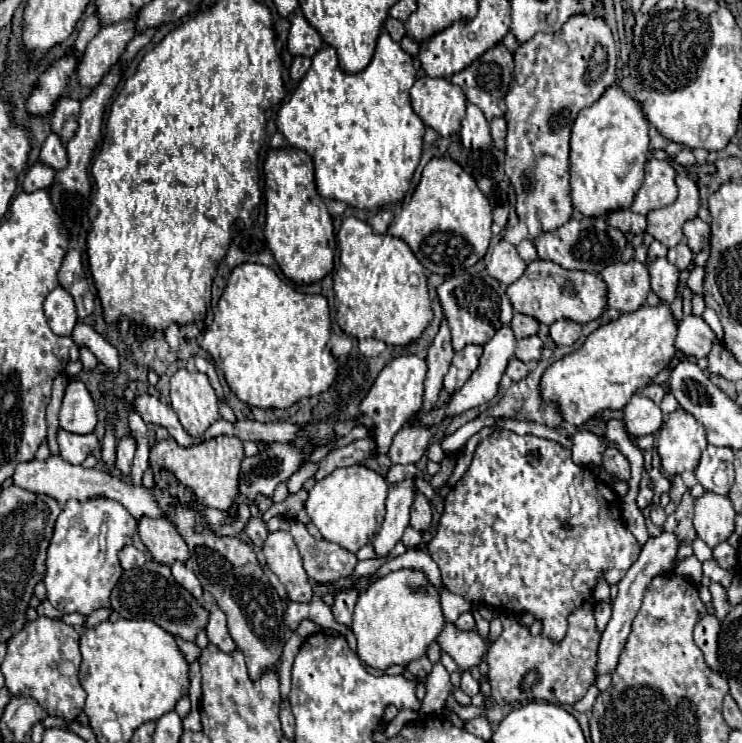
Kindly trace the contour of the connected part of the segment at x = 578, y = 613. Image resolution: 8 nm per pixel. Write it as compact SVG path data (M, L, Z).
M583 605L571 613L567 635L561 643L551 643L543 635L533 637L527 627L521 627L513 615L499 615L503 621L501 637L487 651L489 665L489 699L503 699L505 703L531 703L547 701L561 705L575 705L587 689L595 683L595 647L601 633L595 627L593 607Z

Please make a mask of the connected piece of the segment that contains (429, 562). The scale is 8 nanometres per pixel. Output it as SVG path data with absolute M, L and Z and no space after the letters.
M407 549L405 555L399 555L399 557L395 557L395 559L389 559L385 565L381 565L381 567L371 575L371 579L377 581L377 579L385 577L387 573L397 571L397 569L403 569L403 567L421 569L421 571L431 579L431 583L433 583L437 589L441 587L441 571L439 571L439 567L435 565L435 561L433 561L427 553L417 551L417 549Z

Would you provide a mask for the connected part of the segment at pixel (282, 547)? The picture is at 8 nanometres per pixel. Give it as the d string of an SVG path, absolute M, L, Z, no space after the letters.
M289 531L269 533L269 537L263 545L263 555L265 555L271 571L285 585L289 599L297 601L297 603L309 603L313 589L311 589L309 577L303 569L303 561L297 551L297 545L291 539L291 533Z

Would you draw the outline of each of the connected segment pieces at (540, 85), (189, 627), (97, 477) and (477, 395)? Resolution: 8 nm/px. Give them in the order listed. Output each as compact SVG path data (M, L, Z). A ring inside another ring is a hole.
M571 15L569 21L557 33L539 33L527 43L521 43L515 51L513 91L507 93L505 121L507 121L507 157L505 175L515 189L515 211L519 219L529 227L529 235L537 239L541 233L553 231L571 219L573 207L569 199L569 135L577 113L593 105L607 87L617 79L617 49L605 15ZM601 43L607 49L607 65L603 71L591 69L591 55L595 45Z
M147 561L143 567L123 571L119 583L111 591L111 609L123 619L153 621L185 641L195 641L197 633L203 631L209 621L209 611L173 579L171 567L157 561Z
M49 457L45 461L37 461L33 459L31 463L21 463L17 469L15 469L15 475L13 475L13 481L15 485L31 491L31 493L43 493L43 495L49 495L53 499L57 499L61 505L67 501L67 499L79 499L79 501L87 501L91 497L107 497L107 499L113 499L113 501L119 501L123 503L123 507L127 507L127 511L135 517L135 519L141 519L141 517L161 517L165 515L159 505L155 503L155 497L147 491L147 487L135 487L127 481L121 481L121 479L115 479L111 473L107 471L99 471L99 469L85 469L81 465L71 465L67 461L63 461L61 457Z
M503 325L497 333L495 333L495 337L485 345L485 351L483 351L483 359L479 361L479 371L475 371L475 375L471 375L471 379L463 385L463 391L459 391L459 395L451 395L451 399L447 401L447 405L445 407L441 407L441 409L433 409L433 411L429 411L429 413L423 413L423 411L419 411L419 425L423 425L423 423L427 423L427 425L437 425L443 417L455 417L455 415L459 415L459 413L463 413L463 411L467 411L467 409L473 409L473 407L479 407L479 405L485 405L485 403L489 403L493 397L495 397L495 393L497 393L497 389L499 389L499 379L501 379L501 375L505 373L505 369L507 369L507 363L509 363L509 359L513 357L513 353L515 353L515 335L513 335L513 329L511 329L511 325Z

